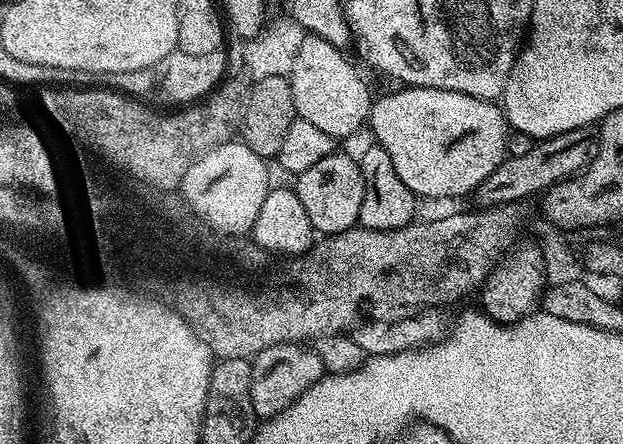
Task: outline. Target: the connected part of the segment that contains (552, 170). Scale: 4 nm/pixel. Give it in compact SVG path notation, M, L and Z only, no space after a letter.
M589 128L573 129L555 137L539 140L532 147L532 151L528 151L528 155L507 156L505 161L498 164L496 171L492 171L492 175L488 175L488 179L484 179L484 183L478 186L477 196L482 196L482 201L487 206L498 205L510 200L533 198L562 181L579 176L598 153L599 138L595 134L593 137L590 132Z

